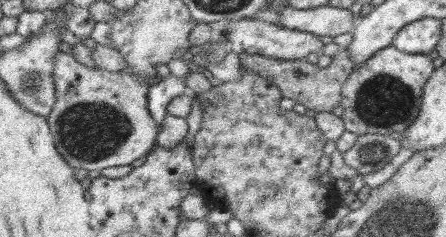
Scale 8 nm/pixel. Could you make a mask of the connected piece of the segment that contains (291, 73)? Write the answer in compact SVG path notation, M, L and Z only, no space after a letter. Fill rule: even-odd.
M339 48L332 56L332 62L324 68L309 63L305 58L285 60L246 52L240 53L239 59L242 70L256 72L272 85L280 88L282 97L293 99L295 103L301 103L307 109L312 109L315 112L331 112L332 109L340 106L343 85L355 68L354 60L350 58L348 48Z

